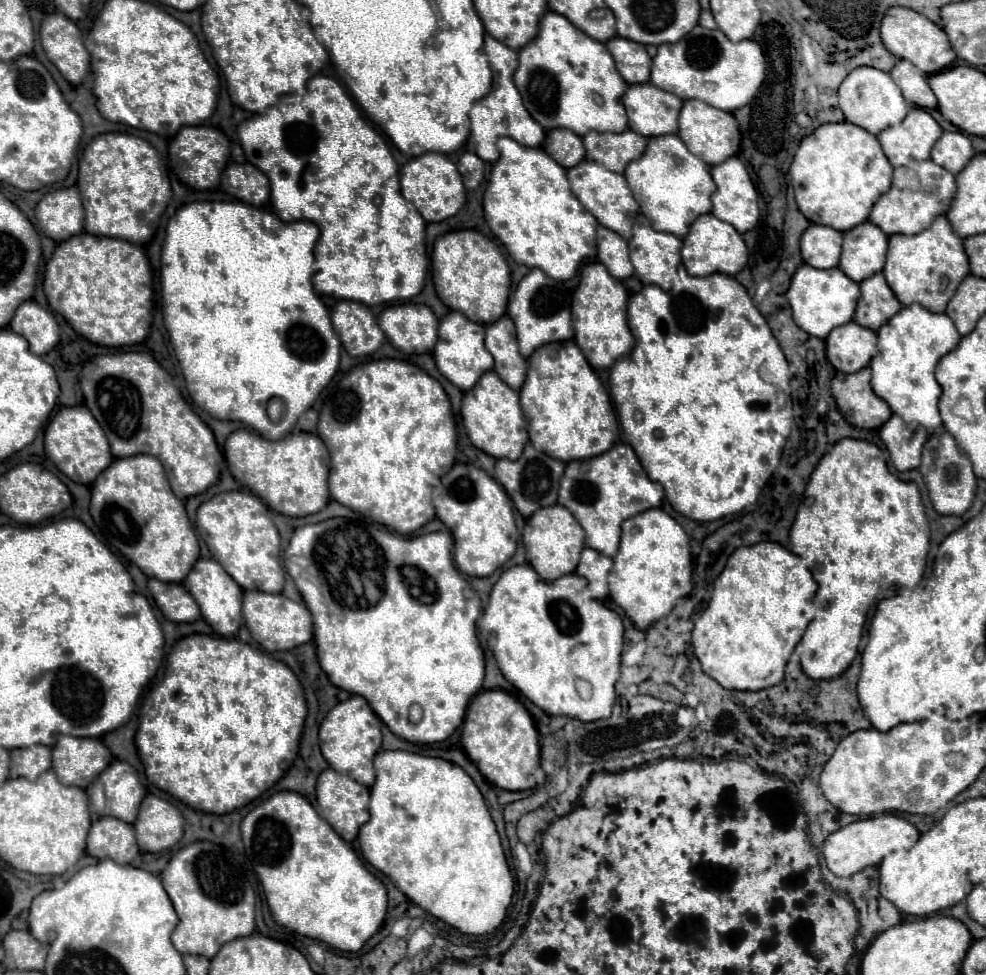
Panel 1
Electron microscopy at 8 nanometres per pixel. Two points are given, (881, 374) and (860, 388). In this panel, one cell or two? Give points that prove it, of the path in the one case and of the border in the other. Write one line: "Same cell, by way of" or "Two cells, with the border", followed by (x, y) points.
Two cells, with the border (869, 366), (872, 369), (872, 390), (874, 390), (874, 392), (880, 398), (883, 398), (888, 403), (888, 406), (890, 406), (893, 413)

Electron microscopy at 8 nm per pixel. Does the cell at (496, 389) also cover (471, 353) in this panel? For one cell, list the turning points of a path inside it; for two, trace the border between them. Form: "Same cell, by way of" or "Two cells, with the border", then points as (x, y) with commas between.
Two cells, with the border (464, 393), (468, 390), (471, 390), (476, 385), (476, 382), (478, 382), (480, 376), (484, 374), (484, 372), (493, 369)

